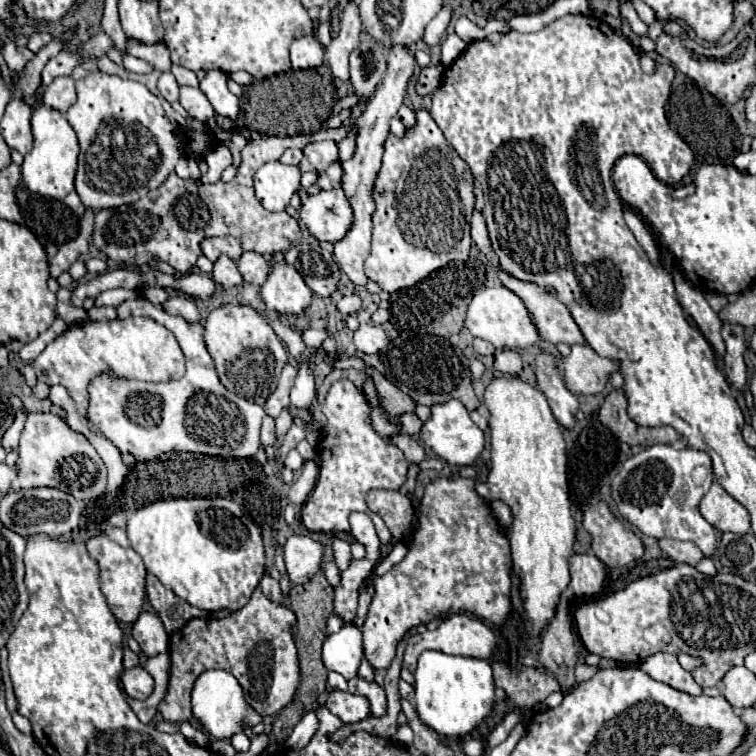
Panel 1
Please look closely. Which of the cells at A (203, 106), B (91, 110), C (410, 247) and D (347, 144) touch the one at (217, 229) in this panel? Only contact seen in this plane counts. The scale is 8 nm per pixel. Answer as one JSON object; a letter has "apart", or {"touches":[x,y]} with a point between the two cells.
{"A":"apart","B":{"touches":[137,199]},"C":"apart","D":{"touches":[345,135]}}

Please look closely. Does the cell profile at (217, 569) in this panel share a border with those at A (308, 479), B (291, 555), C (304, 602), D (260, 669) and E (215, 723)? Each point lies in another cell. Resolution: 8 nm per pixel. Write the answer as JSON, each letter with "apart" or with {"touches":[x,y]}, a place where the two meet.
{"A":"apart","B":"apart","C":"apart","D":{"touches":[247,603]},"E":"apart"}

